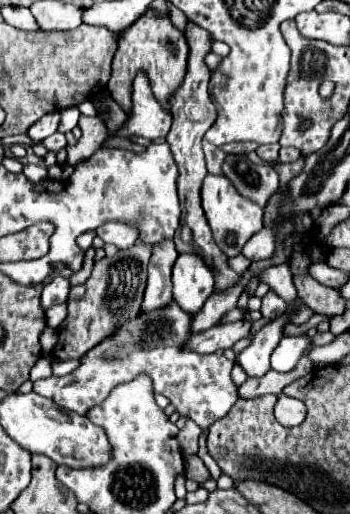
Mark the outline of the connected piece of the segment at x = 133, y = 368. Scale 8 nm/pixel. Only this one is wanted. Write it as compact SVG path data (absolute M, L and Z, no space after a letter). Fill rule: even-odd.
M176 302L164 310L138 316L136 320L126 322L126 326L122 326L116 336L106 338L100 342L100 346L92 348L82 358L82 364L76 372L60 378L50 376L46 380L36 380L34 392L54 400L62 410L84 416L90 408L104 402L114 386L136 378L140 372L148 372L156 394L164 394L176 406L180 416L186 416L202 430L208 430L216 420L224 418L232 404L238 400L238 388L230 378L234 362L230 362L226 356L202 356L196 352L186 352L184 342L190 338L190 320L192 316L184 314Z

